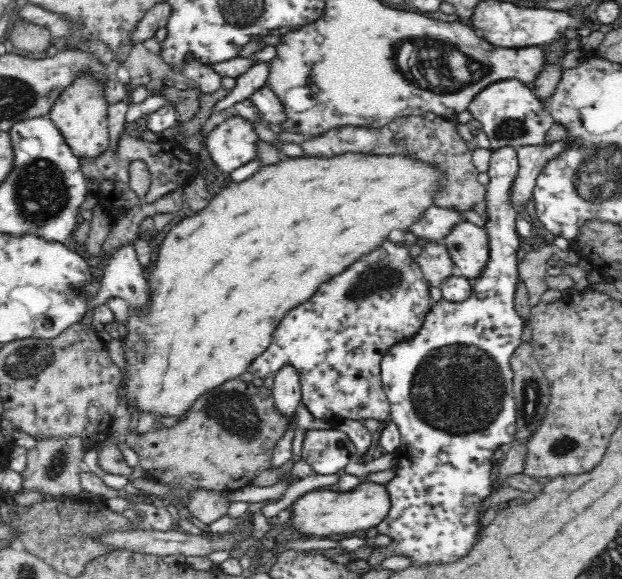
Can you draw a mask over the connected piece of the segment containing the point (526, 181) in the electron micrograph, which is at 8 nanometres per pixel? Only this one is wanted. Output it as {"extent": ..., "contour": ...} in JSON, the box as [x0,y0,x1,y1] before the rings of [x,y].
{"extent":[510,139,569,211],"contour":[[[565,139],[558,140],[550,146],[524,146],[516,149],[518,157],[517,176],[510,190],[510,201],[516,211],[519,207],[526,207],[528,200],[533,194],[536,184],[536,177],[546,166],[550,158],[556,158],[560,152],[567,150],[569,142]]]}

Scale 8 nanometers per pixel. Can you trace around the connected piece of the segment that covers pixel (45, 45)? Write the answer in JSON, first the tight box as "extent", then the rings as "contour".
{"extent":[10,19,52,52],"contour":[[[17,19],[10,32],[10,42],[24,52],[46,52],[50,48],[52,36],[46,27]]]}

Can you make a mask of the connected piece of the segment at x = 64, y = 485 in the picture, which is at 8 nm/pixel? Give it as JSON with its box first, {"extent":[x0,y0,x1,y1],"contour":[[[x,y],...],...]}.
{"extent":[20,437,84,498],"contour":[[[46,437],[38,439],[35,447],[27,452],[25,469],[20,472],[24,478],[23,489],[20,491],[40,491],[49,498],[61,498],[63,495],[72,496],[84,491],[81,486],[81,472],[84,469],[84,447],[82,437]]]}

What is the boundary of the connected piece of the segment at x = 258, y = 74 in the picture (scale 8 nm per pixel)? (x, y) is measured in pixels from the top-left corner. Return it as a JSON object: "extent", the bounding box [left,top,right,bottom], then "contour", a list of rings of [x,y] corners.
{"extent":[212,62,269,113],"contour":[[[269,62],[253,64],[245,73],[236,78],[236,85],[222,100],[212,107],[212,113],[225,110],[249,98],[256,89],[266,83],[269,75]]]}

